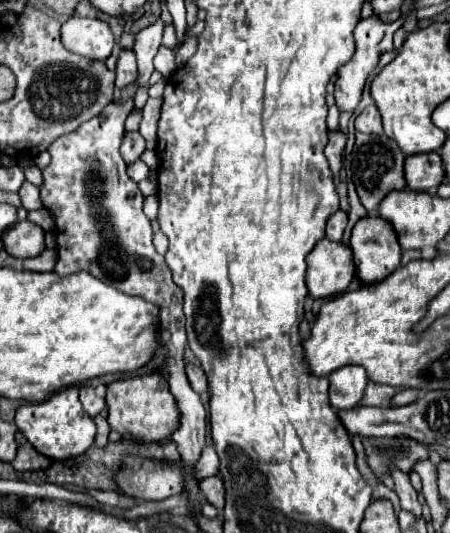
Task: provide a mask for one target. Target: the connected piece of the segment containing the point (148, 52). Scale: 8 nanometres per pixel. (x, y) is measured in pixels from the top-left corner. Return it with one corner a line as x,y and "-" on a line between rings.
158,19
156,23
152,23
150,27
142,29
136,35
136,43
134,43
134,53
138,57
138,81
140,83
148,83
154,65
152,59
158,53
158,47
162,45
162,33
164,33
164,21

